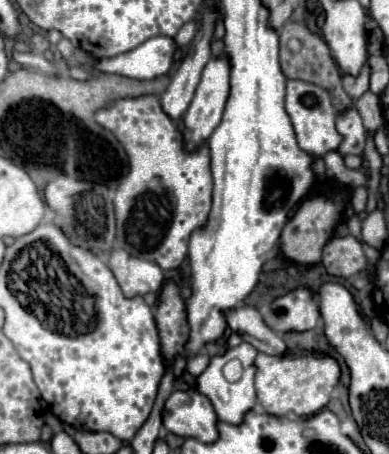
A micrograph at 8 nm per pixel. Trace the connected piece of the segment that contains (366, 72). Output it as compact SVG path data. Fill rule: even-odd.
M368 63L362 67L362 71L360 71L358 77L344 73L344 75L342 75L342 87L344 87L344 91L346 91L352 99L362 97L362 95L370 89L370 67L368 67Z

